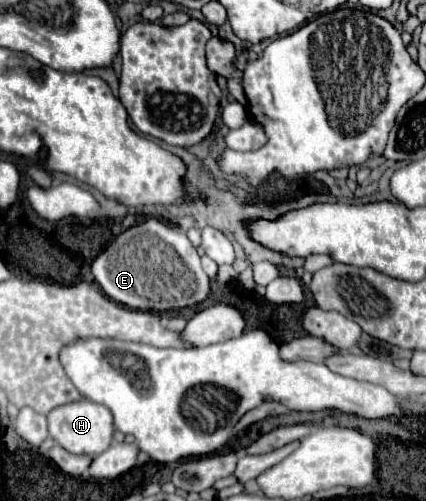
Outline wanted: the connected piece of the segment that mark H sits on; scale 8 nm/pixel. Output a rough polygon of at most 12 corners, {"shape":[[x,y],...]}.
{"shape":[[81,399],[47,415],[69,453],[95,457],[115,433],[107,407]]}

